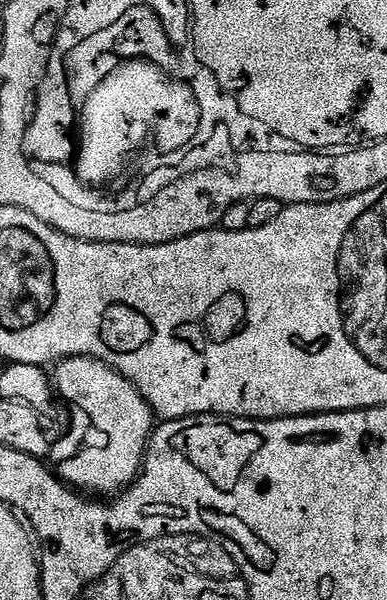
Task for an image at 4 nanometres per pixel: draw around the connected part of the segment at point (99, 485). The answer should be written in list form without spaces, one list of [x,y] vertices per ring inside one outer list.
[[[62,359],[55,364],[54,371],[54,387],[59,398],[61,395],[73,407],[72,428],[68,436],[51,448],[50,459],[53,459],[51,462],[56,474],[69,487],[92,497],[112,497],[123,492],[135,483],[144,466],[144,455],[148,452],[148,443],[154,430],[151,405],[129,379],[97,359]]]

